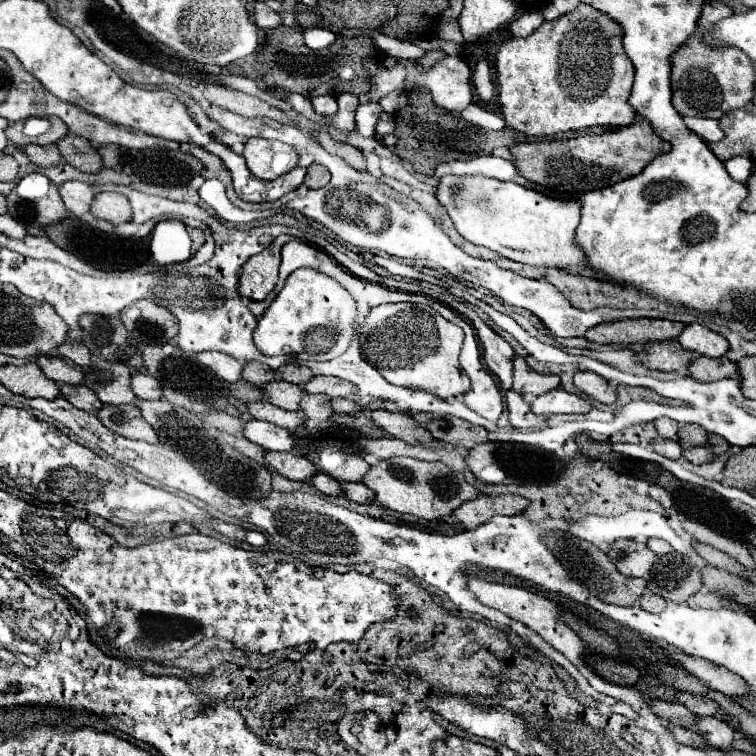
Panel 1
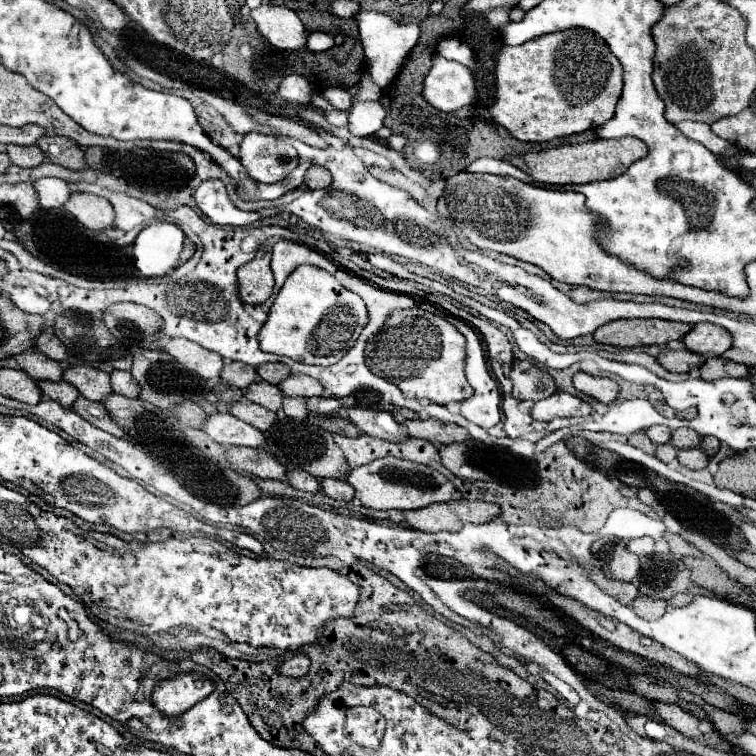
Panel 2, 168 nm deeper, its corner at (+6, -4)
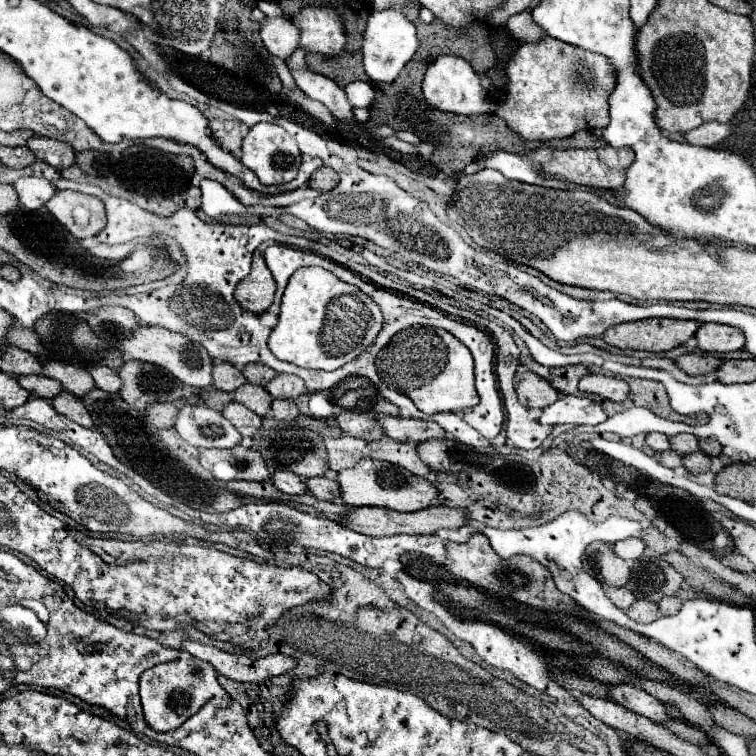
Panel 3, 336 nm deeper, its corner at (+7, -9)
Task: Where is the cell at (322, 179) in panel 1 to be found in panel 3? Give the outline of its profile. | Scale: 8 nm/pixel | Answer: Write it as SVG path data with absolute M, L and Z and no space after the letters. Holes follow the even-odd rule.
M320 166L320 168L312 174L312 178L310 178L308 184L310 184L314 190L328 192L328 190L334 190L334 188L338 186L338 182L340 182L340 176L336 174L336 170L332 170L332 168L328 168L328 166Z

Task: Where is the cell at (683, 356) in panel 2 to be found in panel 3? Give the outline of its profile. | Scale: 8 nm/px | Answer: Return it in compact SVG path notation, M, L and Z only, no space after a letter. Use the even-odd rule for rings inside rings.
M684 354L680 358L676 358L678 368L682 368L688 374L712 374L714 368L718 368L722 364L722 360L714 354Z

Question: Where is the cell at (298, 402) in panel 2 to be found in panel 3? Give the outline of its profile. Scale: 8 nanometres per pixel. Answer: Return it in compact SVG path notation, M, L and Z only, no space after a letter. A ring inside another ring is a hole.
M274 400L272 402L272 416L276 420L294 420L298 418L298 406L292 400Z

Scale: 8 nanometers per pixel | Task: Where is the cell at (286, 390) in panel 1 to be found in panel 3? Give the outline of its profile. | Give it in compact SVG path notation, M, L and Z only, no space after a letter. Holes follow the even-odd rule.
M242 384L236 392L234 392L234 400L242 402L246 408L250 408L252 412L256 412L258 416L268 416L270 412L270 404L272 404L272 396L266 392L266 388L262 386L254 386L254 384Z

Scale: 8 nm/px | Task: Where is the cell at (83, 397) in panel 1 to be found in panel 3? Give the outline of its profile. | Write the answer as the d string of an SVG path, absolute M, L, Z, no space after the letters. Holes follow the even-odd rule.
M30 374L30 376L16 376L18 384L24 386L24 390L28 390L30 394L34 396L40 396L40 398L54 398L58 392L62 392L62 386L58 384L58 380L54 378L48 378L48 376L36 376L36 374Z

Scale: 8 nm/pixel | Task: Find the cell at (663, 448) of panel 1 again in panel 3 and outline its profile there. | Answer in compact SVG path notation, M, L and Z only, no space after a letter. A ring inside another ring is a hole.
M666 450L660 454L660 464L666 468L678 468L678 466L682 466L682 456L676 454L674 450Z

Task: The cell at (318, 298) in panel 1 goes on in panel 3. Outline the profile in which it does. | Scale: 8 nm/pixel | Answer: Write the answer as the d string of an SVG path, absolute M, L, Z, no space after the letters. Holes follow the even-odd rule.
M298 268L298 272L290 276L288 286L284 290L280 318L270 334L268 348L278 360L286 360L302 368L336 370L358 358L364 348L370 348L374 344L378 332L382 330L382 322L384 316L378 304L368 294L362 296L362 290L358 290L356 286L342 282L338 276L324 268ZM338 296L358 296L358 300L366 304L366 336L362 336L362 348L358 348L358 352L350 352L350 356L330 356L330 352L326 352L326 340L322 340L322 328L326 328L326 312L330 312L330 304L334 304Z

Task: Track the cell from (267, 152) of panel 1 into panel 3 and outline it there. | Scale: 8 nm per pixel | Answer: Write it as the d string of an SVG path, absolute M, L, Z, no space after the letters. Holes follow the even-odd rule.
M260 122L250 128L242 142L242 164L246 164L250 170L256 172L258 180L262 184L284 184L290 182L300 166L300 150L296 140L278 124L270 122Z

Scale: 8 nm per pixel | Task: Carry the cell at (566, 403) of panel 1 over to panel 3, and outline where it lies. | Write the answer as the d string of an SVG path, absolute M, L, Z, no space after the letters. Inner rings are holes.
M560 394L560 398L546 406L542 410L542 424L600 424L608 416L602 410L600 404L590 400L588 396L566 396Z

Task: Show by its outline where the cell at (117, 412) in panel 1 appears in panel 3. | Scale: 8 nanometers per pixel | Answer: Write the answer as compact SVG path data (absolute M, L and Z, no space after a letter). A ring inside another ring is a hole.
M62 390L58 396L54 396L54 398L50 400L50 404L52 404L62 416L74 420L76 424L86 426L86 428L92 428L92 426L94 426L94 422L92 422L92 418L90 418L90 414L86 412L84 404L82 404L80 398L76 398L74 394Z

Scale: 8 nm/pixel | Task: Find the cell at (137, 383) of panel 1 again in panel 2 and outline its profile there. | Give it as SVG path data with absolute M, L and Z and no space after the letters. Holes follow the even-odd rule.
M115 371L111 373L111 385L113 385L113 391L119 393L119 395L125 395L125 397L131 397L131 399L137 399L139 397L139 383L133 379L133 375L129 371Z

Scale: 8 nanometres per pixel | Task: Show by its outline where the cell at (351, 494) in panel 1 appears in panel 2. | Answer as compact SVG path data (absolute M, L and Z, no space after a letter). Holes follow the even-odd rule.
M323 479L321 491L327 497L339 499L339 501L353 501L355 499L355 489L347 481L339 481L339 479Z

